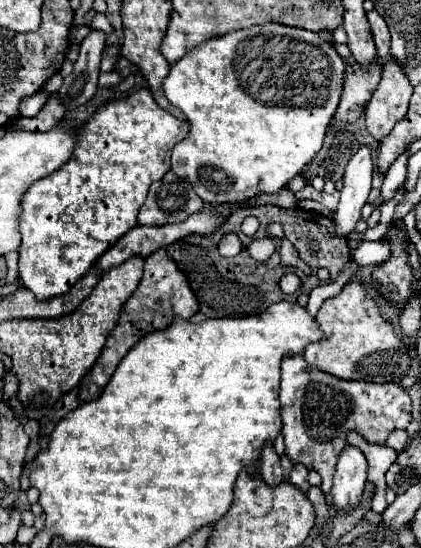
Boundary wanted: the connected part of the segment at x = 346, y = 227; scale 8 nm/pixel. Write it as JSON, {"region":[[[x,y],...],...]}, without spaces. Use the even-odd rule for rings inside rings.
{"region":[[[361,145],[361,149],[351,157],[349,167],[343,175],[343,189],[341,201],[333,215],[335,231],[341,237],[349,237],[355,229],[357,221],[361,219],[361,209],[367,203],[371,191],[371,177],[373,177],[373,157],[369,147]]]}

